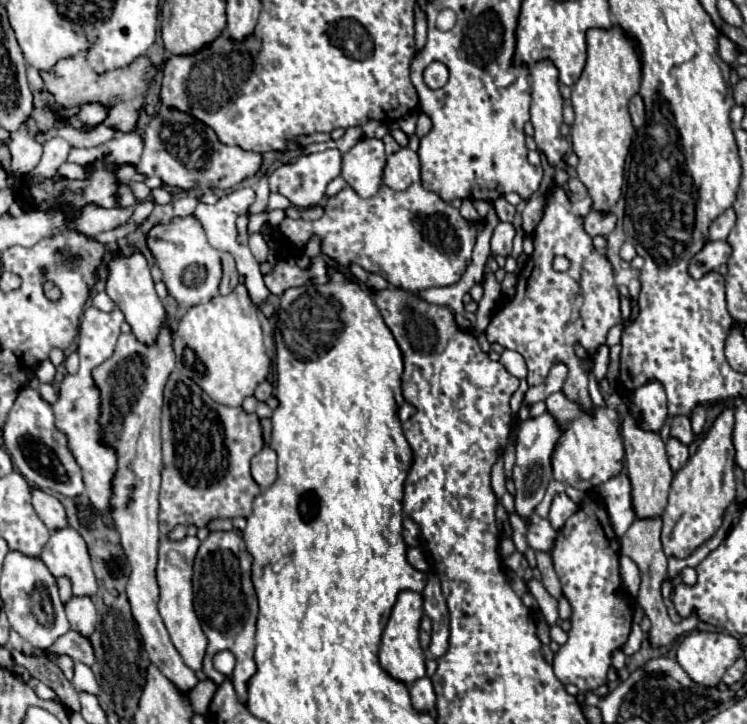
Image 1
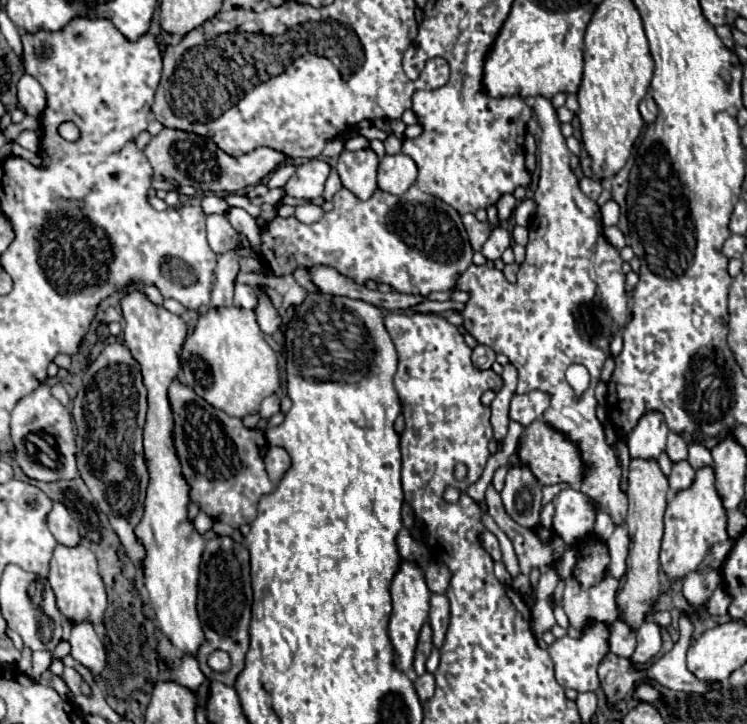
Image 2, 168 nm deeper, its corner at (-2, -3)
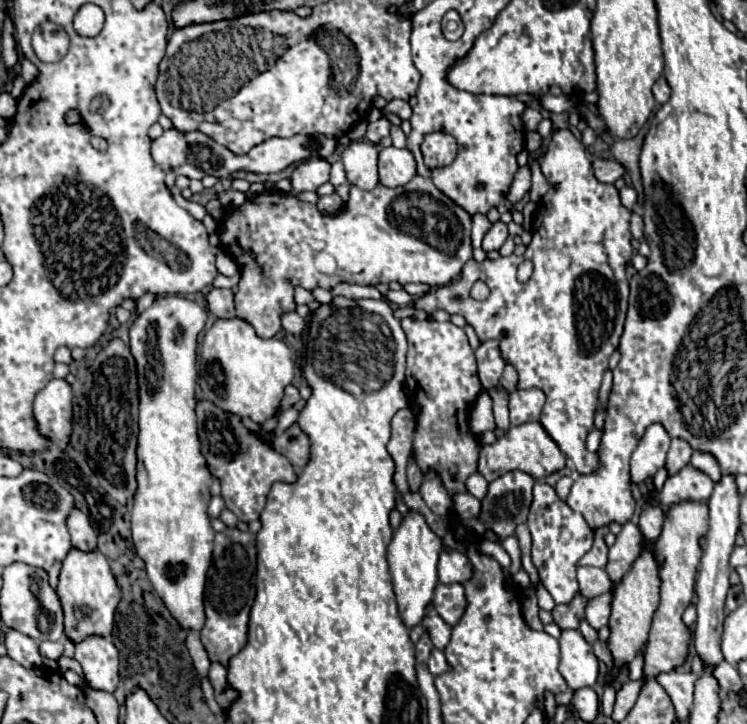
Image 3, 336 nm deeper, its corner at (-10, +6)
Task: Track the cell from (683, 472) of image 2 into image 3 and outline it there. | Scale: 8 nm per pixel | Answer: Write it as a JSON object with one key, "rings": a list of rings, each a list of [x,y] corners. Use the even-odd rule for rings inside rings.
{"rings":[[[685,466],[677,476],[667,478],[663,490],[657,494],[657,504],[671,506],[679,504],[683,500],[695,500],[695,502],[707,502],[713,492],[713,480],[705,476],[703,472]]]}

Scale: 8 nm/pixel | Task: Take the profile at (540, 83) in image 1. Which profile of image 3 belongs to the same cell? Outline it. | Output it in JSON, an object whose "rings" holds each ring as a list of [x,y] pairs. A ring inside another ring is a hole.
{"rings":[[[557,130],[553,134],[539,166],[551,188],[539,202],[539,216],[533,226],[533,240],[527,246],[525,254],[511,254],[507,258],[501,256],[499,260],[485,258],[483,262],[469,260],[457,280],[429,290],[425,296],[413,302],[413,308],[425,312],[445,310],[447,314],[461,314],[467,324],[473,326],[473,330],[477,332],[479,342],[495,340],[499,338],[501,330],[507,330],[509,336],[501,340],[499,350],[501,358],[517,370],[517,388],[539,388],[545,392],[547,400],[541,412],[541,426],[559,446],[565,458],[573,462],[575,470],[579,474],[589,474],[597,468],[597,454],[587,452],[585,440],[587,434],[593,430],[599,386],[607,370],[609,358],[619,346],[627,312],[629,280],[625,276],[625,262],[631,260],[633,252],[629,232],[631,210],[623,208],[619,200],[619,190],[613,184],[603,184],[593,176],[593,166],[585,152],[585,146],[569,130]],[[523,260],[533,260],[535,264],[535,270],[527,282],[517,280],[517,266]],[[475,280],[483,280],[491,290],[489,298],[483,302],[477,302],[469,296]]]}

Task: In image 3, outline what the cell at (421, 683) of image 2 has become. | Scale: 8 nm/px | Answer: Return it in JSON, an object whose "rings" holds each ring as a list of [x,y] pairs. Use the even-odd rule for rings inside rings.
{"rings":[[[433,648],[431,650],[431,658],[429,658],[429,670],[431,670],[431,674],[443,674],[443,672],[447,672],[447,660],[445,660],[445,656],[443,656],[443,652],[441,650],[437,650],[437,648]]]}

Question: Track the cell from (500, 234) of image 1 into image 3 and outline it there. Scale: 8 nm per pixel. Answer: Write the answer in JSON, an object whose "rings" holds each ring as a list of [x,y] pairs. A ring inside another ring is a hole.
{"rings":[[[495,222],[495,224],[489,228],[489,232],[485,234],[481,248],[483,248],[485,252],[499,250],[501,244],[505,242],[505,238],[507,238],[507,226],[505,226],[503,222]]]}

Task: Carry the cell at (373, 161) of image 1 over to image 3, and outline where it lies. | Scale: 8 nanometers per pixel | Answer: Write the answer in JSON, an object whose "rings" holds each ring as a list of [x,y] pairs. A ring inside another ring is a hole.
{"rings":[[[353,142],[343,150],[343,164],[345,164],[345,174],[349,184],[363,188],[363,190],[373,190],[379,184],[377,176],[377,146],[369,142]]]}

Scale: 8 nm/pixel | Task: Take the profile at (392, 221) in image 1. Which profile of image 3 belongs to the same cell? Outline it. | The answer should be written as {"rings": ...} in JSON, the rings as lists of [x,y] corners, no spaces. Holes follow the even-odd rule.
{"rings":[[[415,176],[411,182],[405,184],[405,188],[385,188],[383,184],[377,184],[373,190],[365,192],[351,186],[351,196],[345,208],[341,210],[341,214],[335,216],[323,216],[315,204],[301,202],[293,194],[269,190],[247,198],[237,208],[229,208],[219,226],[219,240],[241,268],[237,284],[239,290],[235,294],[237,318],[247,320],[247,324],[255,328],[259,338],[273,338],[281,332],[281,316],[295,310],[293,292],[297,286],[303,286],[311,292],[315,288],[331,290],[339,282],[377,286],[395,280],[399,284],[419,282],[431,288],[439,288],[461,274],[463,264],[471,258],[473,252],[471,216],[441,190],[437,190],[431,178],[423,176]],[[321,250],[333,254],[337,260],[337,270],[331,276],[321,274],[317,268],[313,268],[313,260]]]}

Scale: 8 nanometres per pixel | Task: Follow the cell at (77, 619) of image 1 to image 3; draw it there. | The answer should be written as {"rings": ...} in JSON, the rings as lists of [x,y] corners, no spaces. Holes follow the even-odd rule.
{"rings":[[[87,636],[75,644],[75,660],[83,668],[89,688],[115,692],[119,684],[119,652],[111,640],[101,636]]]}

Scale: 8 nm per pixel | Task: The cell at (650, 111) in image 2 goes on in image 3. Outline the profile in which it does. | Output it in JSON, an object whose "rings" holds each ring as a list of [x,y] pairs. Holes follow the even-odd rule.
{"rings":[[[661,76],[661,78],[655,82],[655,86],[653,86],[653,96],[655,96],[655,100],[657,100],[659,104],[665,104],[665,102],[669,100],[669,94],[671,94],[671,88],[669,88],[667,80]]]}

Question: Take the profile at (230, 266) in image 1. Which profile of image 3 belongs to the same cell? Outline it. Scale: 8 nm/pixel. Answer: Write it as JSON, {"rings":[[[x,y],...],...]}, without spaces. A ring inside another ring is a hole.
{"rings":[[[213,288],[207,294],[207,304],[211,314],[217,318],[235,318],[235,306],[233,306],[233,292],[231,290],[221,290]]]}

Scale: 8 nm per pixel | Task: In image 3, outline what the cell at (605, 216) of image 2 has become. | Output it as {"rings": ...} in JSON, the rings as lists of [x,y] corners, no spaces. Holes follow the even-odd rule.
{"rings":[[[625,186],[625,188],[621,190],[621,202],[623,202],[623,206],[625,206],[625,208],[633,210],[633,206],[637,204],[637,192],[635,192],[635,188]]]}

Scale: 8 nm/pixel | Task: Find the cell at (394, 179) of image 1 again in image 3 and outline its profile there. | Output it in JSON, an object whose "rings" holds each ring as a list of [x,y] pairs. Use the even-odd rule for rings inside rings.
{"rings":[[[383,148],[379,152],[379,182],[387,188],[405,186],[417,172],[415,172],[415,158],[413,154],[403,148]]]}

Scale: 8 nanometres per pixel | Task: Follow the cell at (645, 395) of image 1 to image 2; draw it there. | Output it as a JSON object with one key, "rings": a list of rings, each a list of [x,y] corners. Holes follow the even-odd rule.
{"rings":[[[659,411],[645,413],[627,437],[631,457],[657,459],[661,455],[661,451],[665,449],[667,433],[669,433],[669,429],[665,425],[663,413],[659,413]]]}

